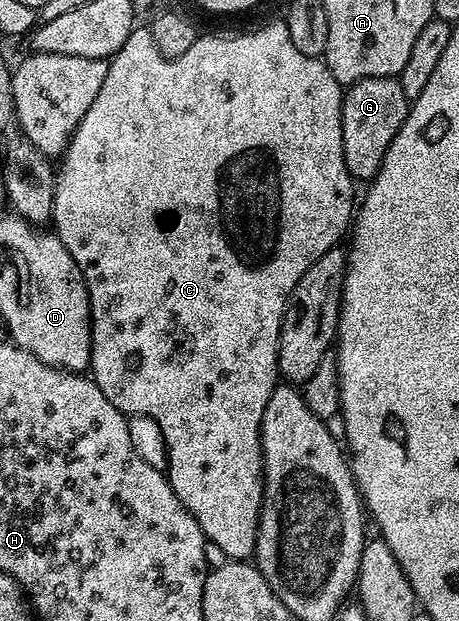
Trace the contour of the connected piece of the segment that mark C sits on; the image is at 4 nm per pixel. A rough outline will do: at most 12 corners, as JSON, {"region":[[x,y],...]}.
{"region":[[136,27],[54,175],[90,369],[253,558],[343,86]]}

